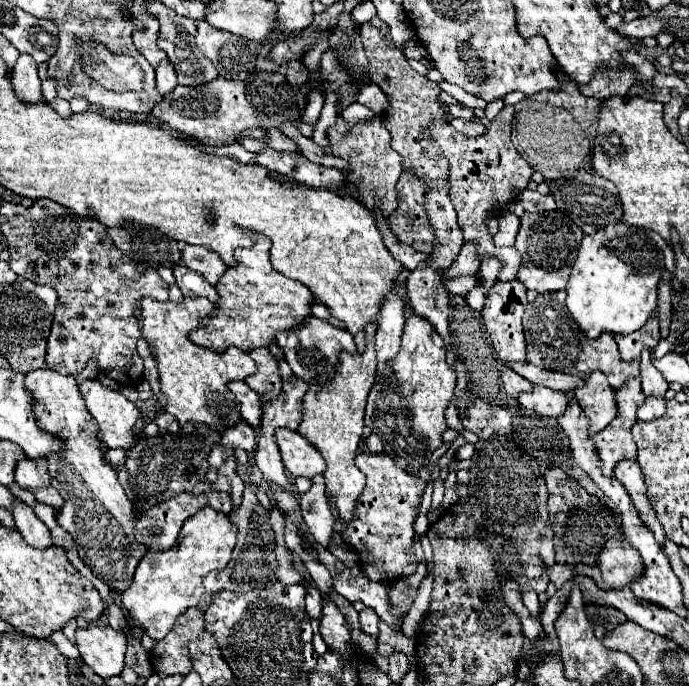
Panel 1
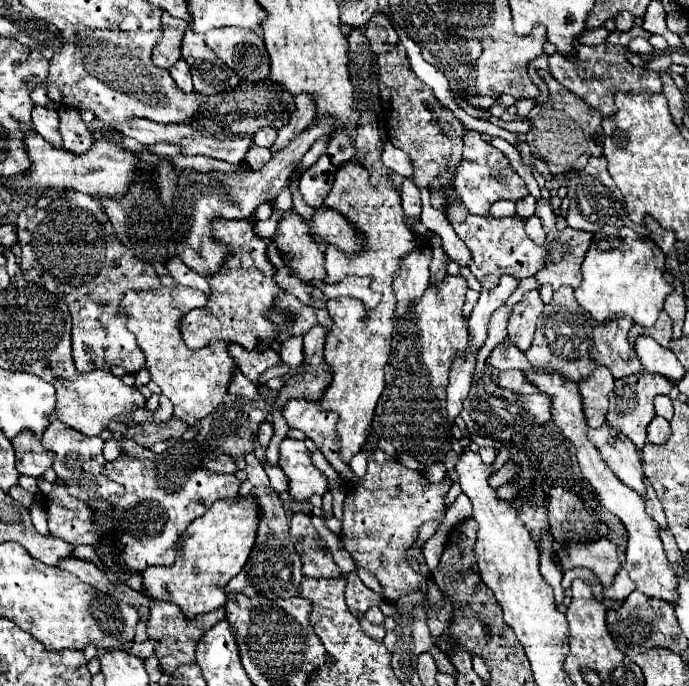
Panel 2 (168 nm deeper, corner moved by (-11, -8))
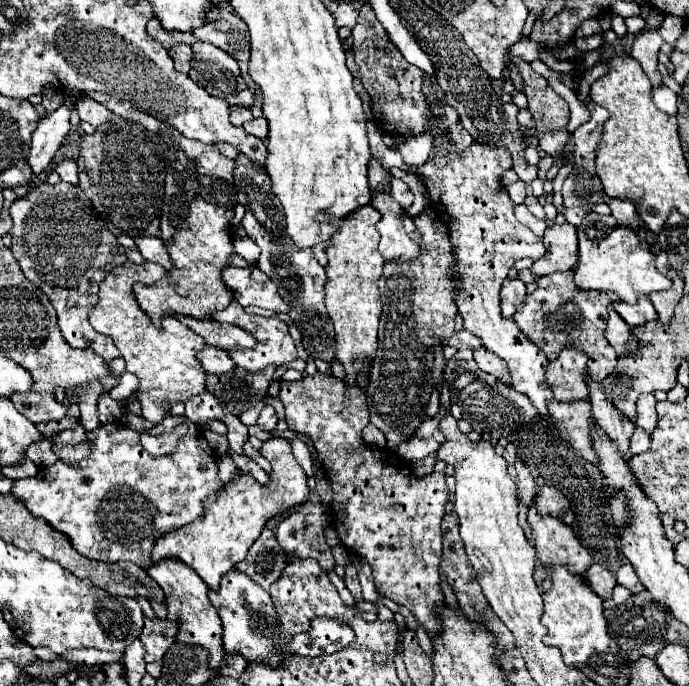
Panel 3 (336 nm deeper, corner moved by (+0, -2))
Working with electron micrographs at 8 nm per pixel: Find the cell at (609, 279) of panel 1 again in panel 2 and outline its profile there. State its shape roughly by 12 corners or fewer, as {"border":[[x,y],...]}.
{"border":[[623,226],[593,234],[575,298],[595,322],[651,328],[665,254]]}

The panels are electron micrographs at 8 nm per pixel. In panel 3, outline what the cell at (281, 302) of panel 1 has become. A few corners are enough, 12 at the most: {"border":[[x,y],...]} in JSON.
{"border":[[190,202],[166,244],[174,270],[134,284],[158,324],[170,310],[204,320],[232,292],[230,210]]}

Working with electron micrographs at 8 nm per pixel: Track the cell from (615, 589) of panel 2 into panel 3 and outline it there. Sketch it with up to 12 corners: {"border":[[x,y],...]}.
{"border":[[630,564],[616,572],[616,582],[628,586],[632,594],[644,590]]}

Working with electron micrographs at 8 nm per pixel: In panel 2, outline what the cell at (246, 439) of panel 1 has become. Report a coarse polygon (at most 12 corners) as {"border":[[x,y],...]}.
{"border":[[263,422],[257,430],[257,442],[267,448],[273,436],[273,424]]}

